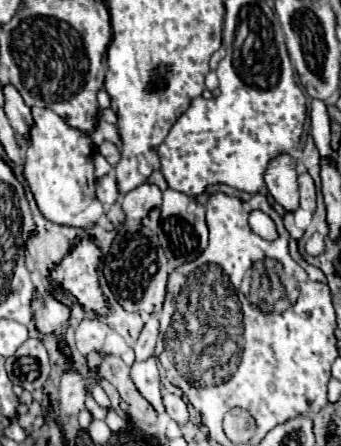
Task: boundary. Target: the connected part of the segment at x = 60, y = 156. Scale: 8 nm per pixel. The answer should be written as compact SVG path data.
M32 108L34 126L30 142L26 144L26 180L40 212L50 222L76 228L92 228L104 214L102 202L96 198L94 186L94 162L92 162L92 138L72 130L50 108Z

